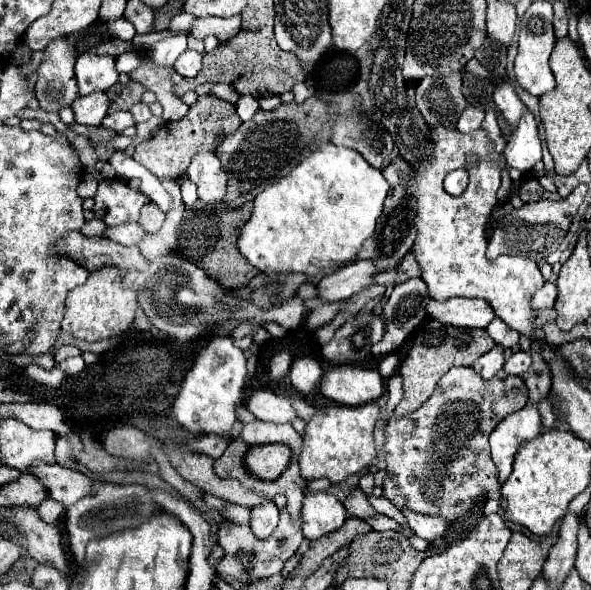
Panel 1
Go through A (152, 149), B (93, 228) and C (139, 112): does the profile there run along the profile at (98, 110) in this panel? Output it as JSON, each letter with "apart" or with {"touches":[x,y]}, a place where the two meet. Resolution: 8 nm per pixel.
{"A":"apart","B":"apart","C":"apart"}

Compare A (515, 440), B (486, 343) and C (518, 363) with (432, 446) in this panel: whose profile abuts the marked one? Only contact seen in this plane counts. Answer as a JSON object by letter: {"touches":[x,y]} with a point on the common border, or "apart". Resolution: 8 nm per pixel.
{"A":{"touches":[490,446]},"B":{"touches":[432,392]},"C":{"touches":[511,374]}}

